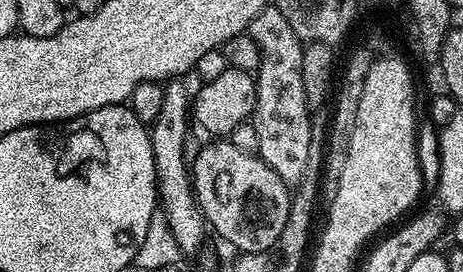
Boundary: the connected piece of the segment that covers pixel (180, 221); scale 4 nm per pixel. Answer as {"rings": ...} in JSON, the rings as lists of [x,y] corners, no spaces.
{"rings":[[[171,81],[164,86],[165,101],[161,113],[150,124],[153,161],[155,162],[155,185],[157,203],[161,214],[167,219],[169,229],[180,252],[191,255],[203,247],[203,238],[209,235],[209,224],[203,218],[203,210],[195,200],[195,188],[191,186],[189,151],[187,155],[187,119],[189,123],[189,96],[182,82]]]}

